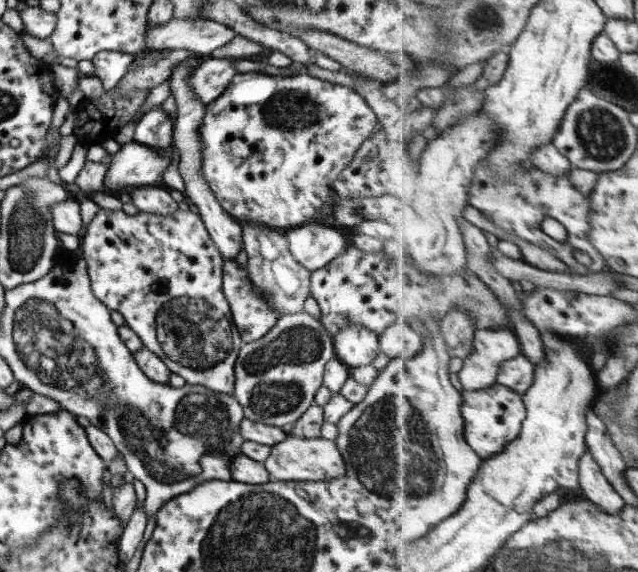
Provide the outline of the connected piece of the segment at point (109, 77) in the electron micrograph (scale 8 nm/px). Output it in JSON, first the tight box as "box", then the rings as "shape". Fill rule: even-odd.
{"box":[91,51,134,90],"shape":[[[99,51],[91,59],[95,68],[94,75],[102,81],[104,90],[116,87],[134,60],[133,53],[123,51]]]}

